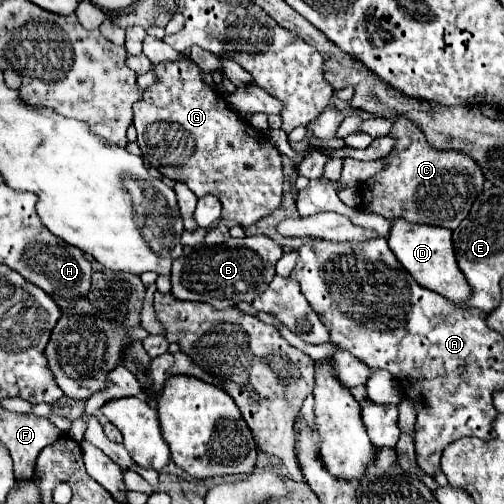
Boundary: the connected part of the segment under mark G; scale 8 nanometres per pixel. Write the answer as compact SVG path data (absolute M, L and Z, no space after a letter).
M181 57L175 63L153 65L159 81L147 89L145 101L133 105L137 145L143 151L143 157L159 169L161 175L185 183L197 197L213 193L223 203L223 219L237 221L241 227L249 227L259 219L271 215L279 209L283 199L283 171L281 171L281 153L269 141L265 133L255 131L247 121L243 121L233 109L225 105L225 99L207 87L201 79L201 69Z

